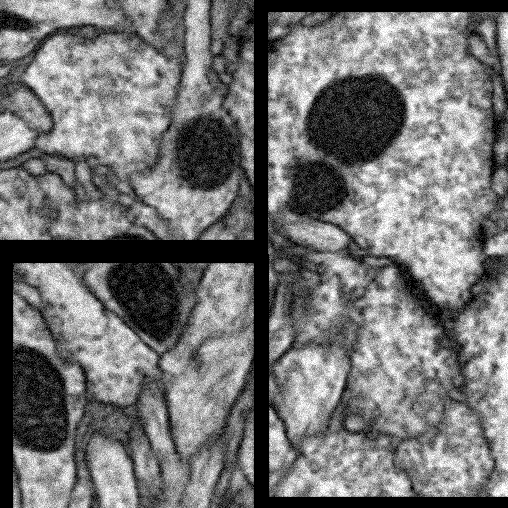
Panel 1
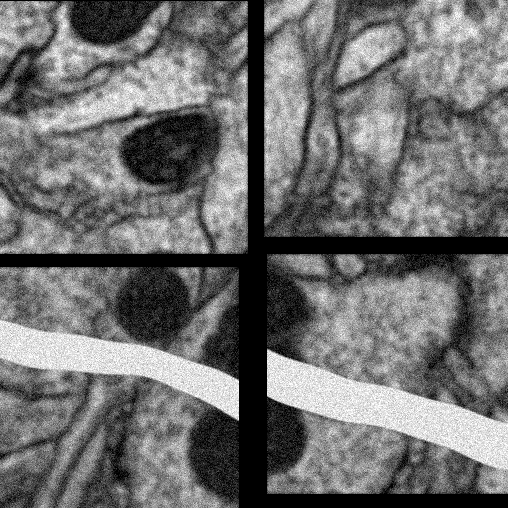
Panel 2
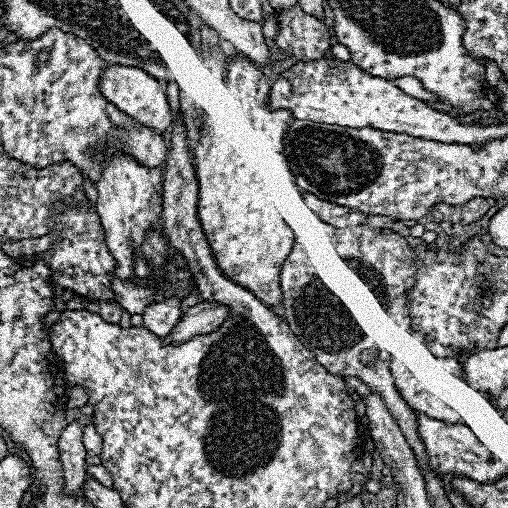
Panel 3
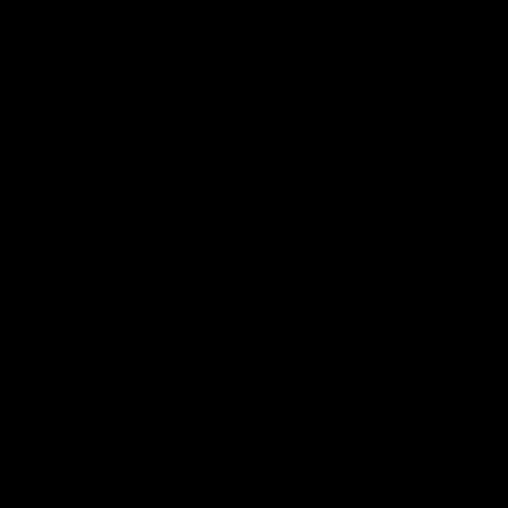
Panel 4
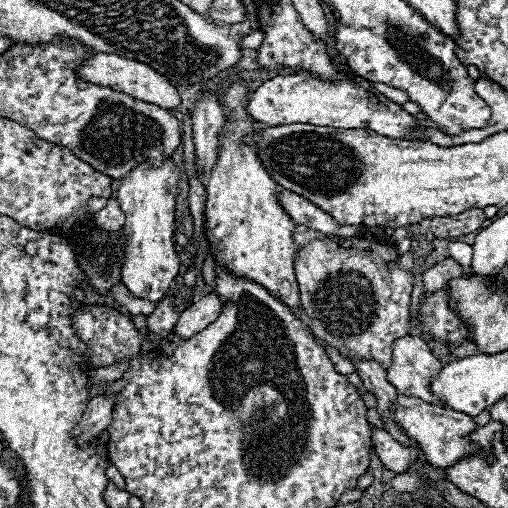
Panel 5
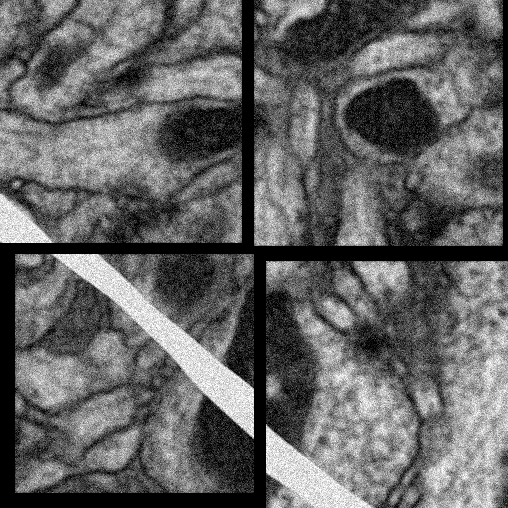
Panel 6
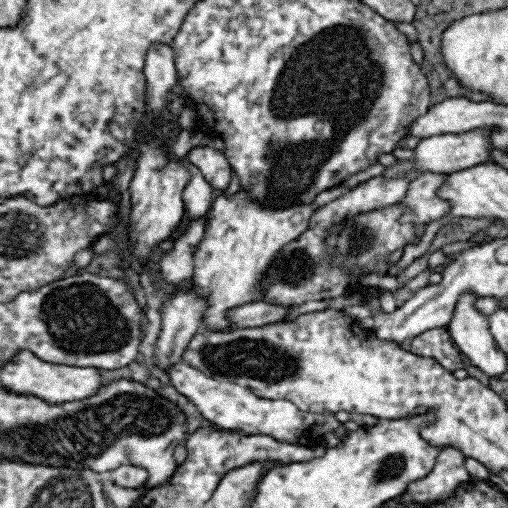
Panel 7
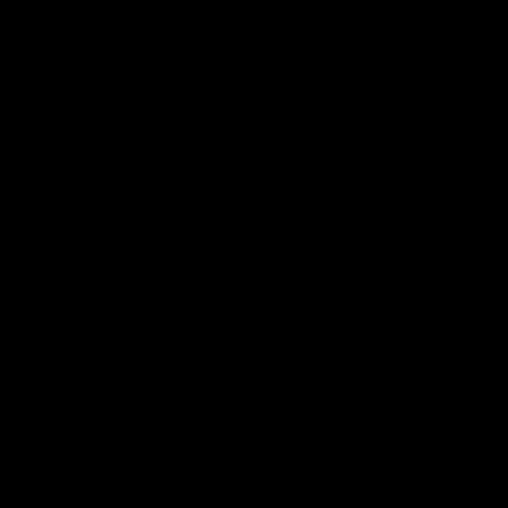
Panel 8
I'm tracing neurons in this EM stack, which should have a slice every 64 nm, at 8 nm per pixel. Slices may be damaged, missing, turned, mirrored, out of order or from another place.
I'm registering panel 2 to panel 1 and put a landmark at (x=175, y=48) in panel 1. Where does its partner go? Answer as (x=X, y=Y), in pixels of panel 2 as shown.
(x=67, y=408)

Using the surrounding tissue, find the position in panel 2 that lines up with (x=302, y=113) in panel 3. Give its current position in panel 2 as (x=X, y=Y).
(x=204, y=101)

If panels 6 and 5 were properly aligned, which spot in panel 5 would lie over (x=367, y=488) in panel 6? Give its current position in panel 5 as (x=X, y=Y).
(x=161, y=494)

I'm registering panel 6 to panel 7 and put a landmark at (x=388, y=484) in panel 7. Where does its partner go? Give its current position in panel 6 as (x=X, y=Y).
(x=41, y=64)

